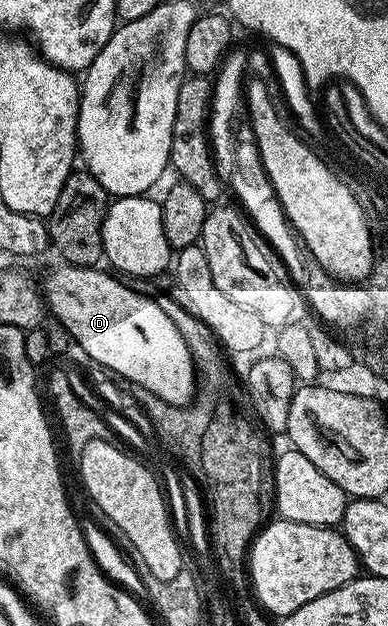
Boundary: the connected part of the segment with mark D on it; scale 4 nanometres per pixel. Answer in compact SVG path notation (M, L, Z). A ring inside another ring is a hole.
M66 263L60 266L60 269L55 269L48 275L47 282L42 282L41 292L50 316L60 321L68 334L82 347L84 354L90 356L96 366L103 366L112 374L124 377L125 380L131 381L132 386L140 385L165 403L178 406L191 405L196 400L197 394L194 361L190 357L185 339L181 337L172 320L161 311L156 298L151 295L146 297L145 294L122 285L118 281L120 280L118 276L110 272L102 273L102 268Z

